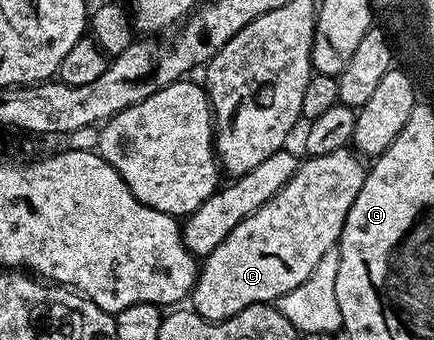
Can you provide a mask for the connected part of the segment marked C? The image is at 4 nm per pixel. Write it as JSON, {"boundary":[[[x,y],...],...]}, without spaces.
{"boundary":[[[339,148],[330,154],[314,156],[297,167],[290,179],[284,184],[284,189],[270,202],[248,216],[228,237],[210,253],[203,257],[196,274],[196,285],[190,293],[191,307],[202,318],[207,320],[228,320],[234,314],[246,310],[251,304],[267,304],[279,301],[282,294],[294,290],[294,286],[302,286],[306,278],[318,266],[322,254],[326,250],[337,247],[340,232],[346,222],[346,214],[364,185],[366,164],[355,151]]]}

